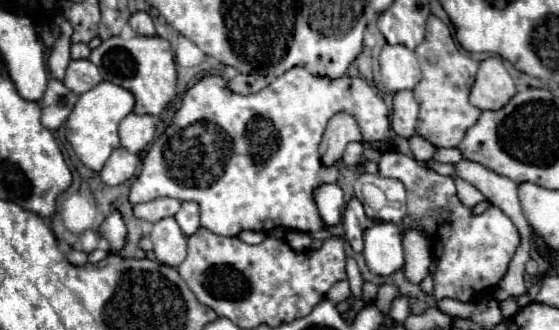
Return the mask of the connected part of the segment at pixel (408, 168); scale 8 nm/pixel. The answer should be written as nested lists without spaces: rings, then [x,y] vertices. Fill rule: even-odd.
[[[384,153],[380,159],[380,175],[400,179],[408,193],[406,227],[416,227],[434,241],[444,239],[444,257],[434,271],[434,297],[472,301],[494,287],[506,273],[512,255],[520,245],[520,233],[498,207],[490,205],[484,213],[472,215],[468,207],[456,197],[456,187],[450,177],[438,175],[428,165],[418,163],[402,153]]]

